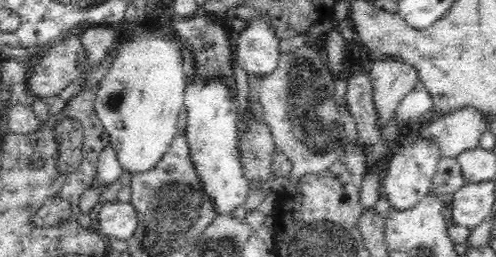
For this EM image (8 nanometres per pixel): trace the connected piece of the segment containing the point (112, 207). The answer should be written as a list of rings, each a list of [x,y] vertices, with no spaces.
[[[107,201],[98,213],[99,235],[106,239],[127,241],[136,232],[138,215],[130,203]]]

